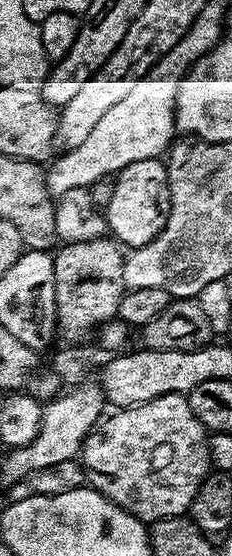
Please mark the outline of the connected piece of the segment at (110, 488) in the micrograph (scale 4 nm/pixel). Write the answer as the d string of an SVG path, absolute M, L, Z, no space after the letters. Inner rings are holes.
M164 394L160 398L156 398L152 402L144 402L135 408L120 408L110 413L99 423L98 427L91 432L90 437L82 445L80 453L80 463L86 469L86 478L89 487L95 488L101 496L106 496L113 504L118 504L130 516L143 522L153 522L155 520L163 520L169 516L181 516L189 513L192 498L196 498L196 490L200 490L200 486L204 482L204 478L210 475L212 469L210 466L210 442L208 439L208 429L200 422L200 418L196 418L196 414L192 414L192 406L189 399L182 394Z

